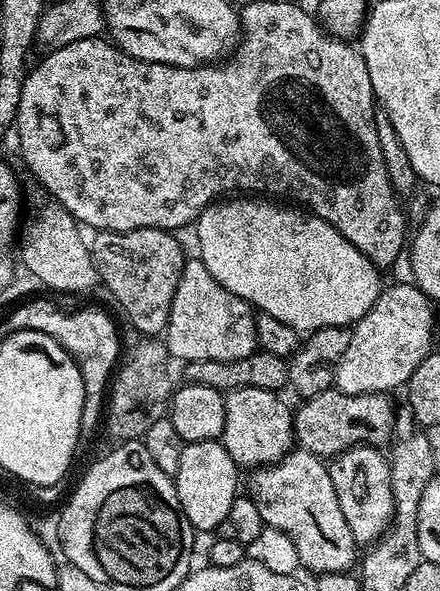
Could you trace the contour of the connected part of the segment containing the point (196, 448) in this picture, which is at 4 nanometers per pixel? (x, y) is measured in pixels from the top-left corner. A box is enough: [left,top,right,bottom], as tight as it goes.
[175,440,239,533]

